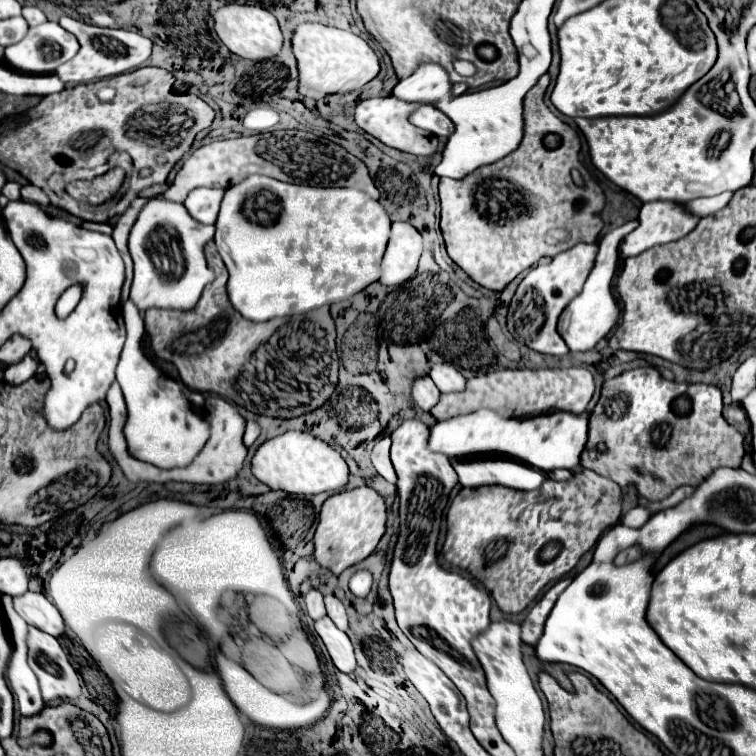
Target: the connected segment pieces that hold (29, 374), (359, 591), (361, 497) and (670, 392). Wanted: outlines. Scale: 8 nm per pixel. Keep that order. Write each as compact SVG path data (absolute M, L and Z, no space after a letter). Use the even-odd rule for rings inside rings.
M30 351L22 361L14 363L14 365L8 365L4 369L4 379L12 385L20 385L20 383L36 377L38 367L40 367L40 359L38 359L36 351Z
M356 571L350 579L350 591L356 597L366 597L372 587L372 573L370 571Z
M368 485L346 489L336 495L330 495L320 513L318 513L318 529L314 535L314 557L316 561L330 569L334 575L340 575L346 567L360 563L368 557L378 545L386 527L386 505L384 499Z
M638 367L604 381L602 395L590 413L590 431L582 453L582 467L614 479L622 487L634 483L640 497L662 501L682 485L702 483L718 467L740 467L742 457L744 435L736 431L736 427L732 427L722 415L720 387L704 383L676 383L664 379L654 367ZM680 395L690 399L690 411L684 415L674 411L674 401Z

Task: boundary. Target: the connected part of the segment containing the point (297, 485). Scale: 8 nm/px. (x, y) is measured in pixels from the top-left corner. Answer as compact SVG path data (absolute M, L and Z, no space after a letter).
M286 431L284 435L264 441L252 457L252 473L270 489L280 489L292 495L340 491L348 483L348 465L342 455L322 439L304 431Z

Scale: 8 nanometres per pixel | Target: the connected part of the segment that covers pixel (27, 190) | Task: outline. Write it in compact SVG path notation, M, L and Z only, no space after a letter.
M24 185L22 187L22 199L30 201L30 203L36 203L40 207L50 207L48 195L40 187L34 187L34 185Z

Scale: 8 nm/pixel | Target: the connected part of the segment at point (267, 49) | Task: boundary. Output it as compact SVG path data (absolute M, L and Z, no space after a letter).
M228 3L220 7L214 15L214 29L220 41L238 57L250 61L264 61L280 53L282 49L282 33L276 17L264 7L247 3Z

